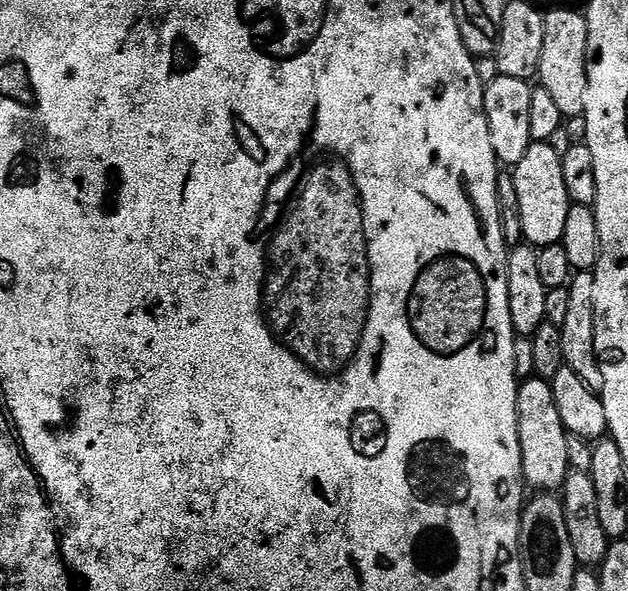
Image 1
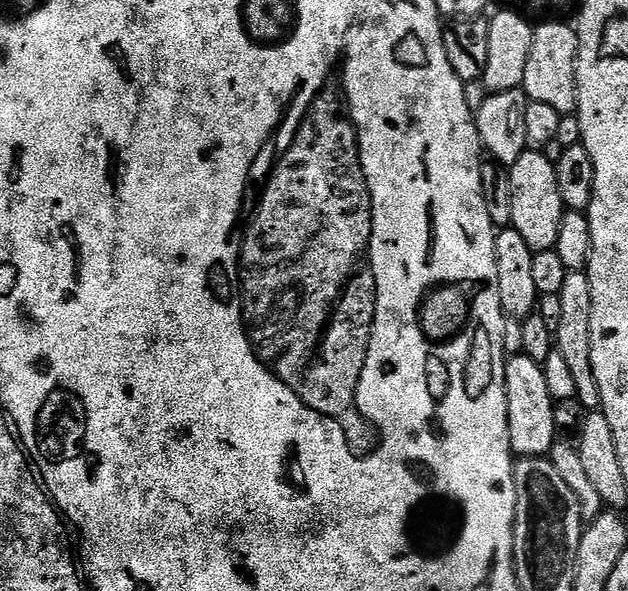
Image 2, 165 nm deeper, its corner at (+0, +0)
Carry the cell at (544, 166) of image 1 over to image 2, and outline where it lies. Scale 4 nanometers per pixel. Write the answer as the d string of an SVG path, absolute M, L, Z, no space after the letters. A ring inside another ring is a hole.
M526 150L518 162L510 166L510 179L512 181L512 222L511 227L522 234L526 246L530 246L533 253L550 252L555 249L558 242L558 230L566 211L562 202L562 194L558 194L558 178L556 177L556 165L551 164L544 157L543 151Z

